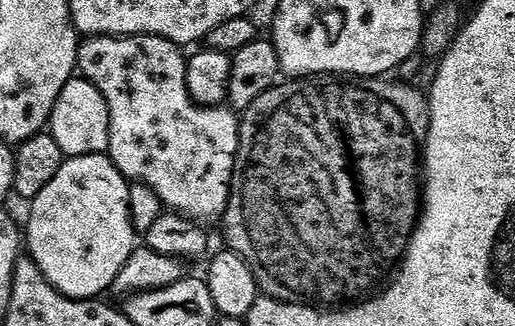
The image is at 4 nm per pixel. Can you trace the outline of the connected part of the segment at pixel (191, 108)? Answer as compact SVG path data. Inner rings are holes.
M90 36L77 49L77 62L79 72L84 79L89 80L92 84L102 92L105 100L109 103L109 117L113 120L111 128L111 138L109 139L108 157L115 162L115 166L130 181L146 184L161 199L162 205L166 209L172 210L174 213L180 214L186 218L192 218L197 222L205 222L201 220L213 220L224 217L227 209L231 204L231 197L235 192L235 176L233 180L233 171L238 171L239 156L237 160L237 151L242 151L243 136L241 140L241 124L237 121L238 113L229 106L218 106L216 108L206 108L197 103L192 96L189 95L188 63L187 56L181 52L182 49L165 40L162 36Z

